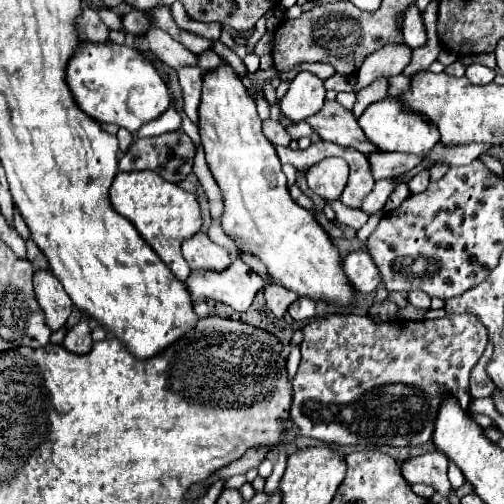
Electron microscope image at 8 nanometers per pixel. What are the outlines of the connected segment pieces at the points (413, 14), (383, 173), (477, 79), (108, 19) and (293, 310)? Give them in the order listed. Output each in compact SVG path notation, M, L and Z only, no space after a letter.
M416 5L408 7L406 19L404 19L404 23L402 23L402 31L404 31L406 45L408 45L410 49L422 47L422 45L426 43L426 29L424 29L422 15L420 15L420 11L416 9Z
M372 153L368 155L374 179L386 179L386 177L396 177L402 173L408 173L416 165L420 165L424 159L428 159L430 153L420 153L420 155L404 155L404 153Z
M470 65L466 67L466 77L474 83L474 85L486 85L486 83L492 83L494 77L496 77L496 71L494 69L488 69L484 65Z
M106 8L98 10L101 21L111 30L123 30L122 17L115 14L112 9Z
M300 297L298 301L294 301L288 307L288 313L296 321L308 321L308 319L312 319L316 315L316 303L312 299L308 299L308 297Z

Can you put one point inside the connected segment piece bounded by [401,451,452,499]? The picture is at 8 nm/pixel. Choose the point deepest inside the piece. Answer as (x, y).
(430, 468)

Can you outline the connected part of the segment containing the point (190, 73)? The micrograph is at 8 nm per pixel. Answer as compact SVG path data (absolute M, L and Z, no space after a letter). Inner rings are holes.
M182 67L176 69L178 79L184 91L184 111L194 125L198 125L198 103L202 89L202 71L198 67Z

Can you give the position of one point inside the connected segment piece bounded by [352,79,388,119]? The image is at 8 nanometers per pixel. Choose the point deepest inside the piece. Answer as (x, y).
(376, 91)

